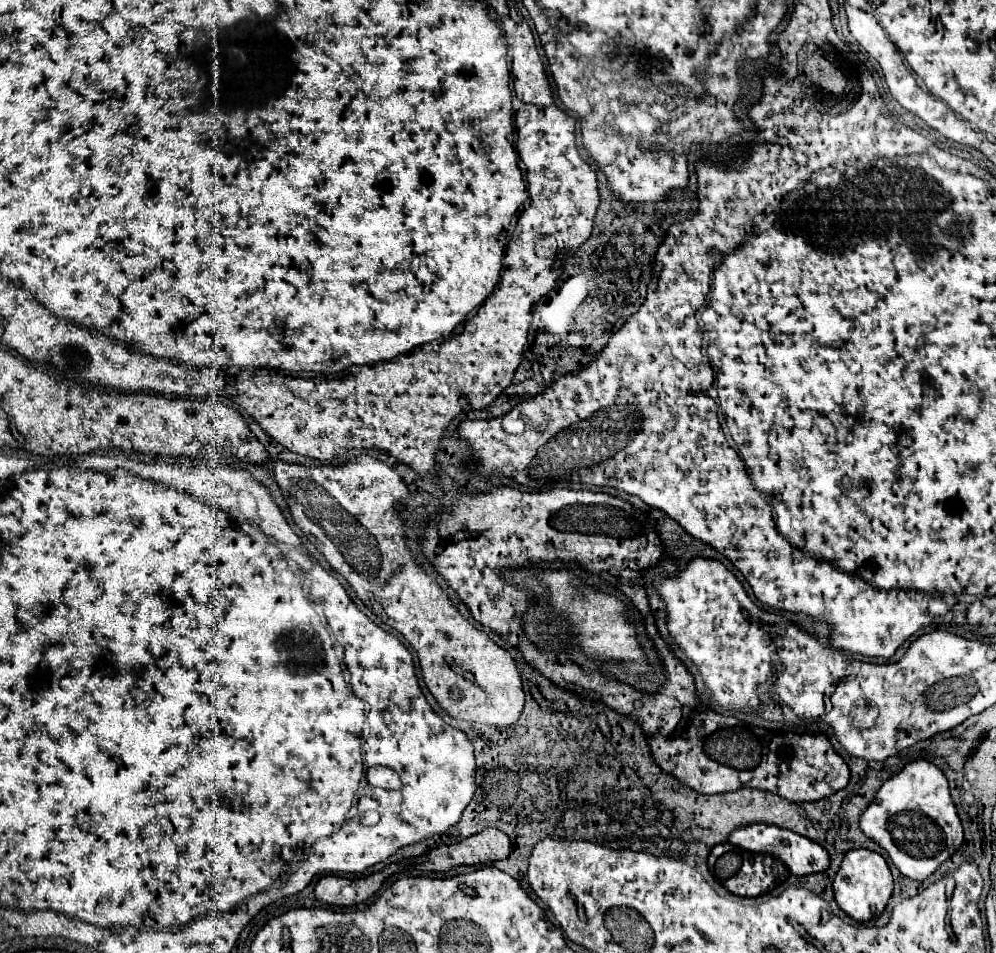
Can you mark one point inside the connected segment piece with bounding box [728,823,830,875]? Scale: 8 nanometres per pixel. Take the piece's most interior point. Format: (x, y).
(802, 856)

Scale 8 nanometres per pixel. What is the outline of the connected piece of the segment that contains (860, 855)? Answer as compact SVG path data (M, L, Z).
M852 849L844 855L844 861L834 879L834 899L846 915L856 921L870 921L882 915L892 891L894 879L882 855L868 849Z

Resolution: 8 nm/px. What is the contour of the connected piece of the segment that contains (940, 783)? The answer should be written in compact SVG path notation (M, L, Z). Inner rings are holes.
M926 759L908 763L878 789L874 801L860 817L860 827L870 839L888 851L900 873L914 881L930 877L964 841L962 823L950 797L948 781L944 773Z

